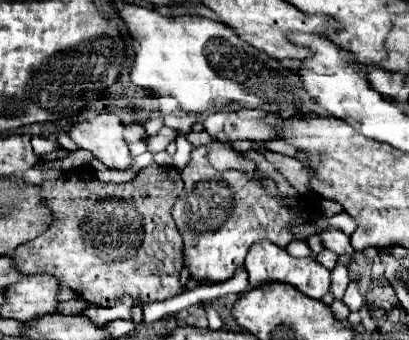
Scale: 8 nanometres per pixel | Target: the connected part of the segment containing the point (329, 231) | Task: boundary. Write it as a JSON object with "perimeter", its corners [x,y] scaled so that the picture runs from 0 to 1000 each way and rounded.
{"perimeter":[[[802,665],[802,671],[782,676],[778,694],[787,700],[792,729],[822,741],[826,753],[836,753],[836,747],[846,747],[846,753],[866,753],[866,729],[861,729],[861,718],[856,718],[856,700],[851,700],[831,671],[812,671],[812,665]]]}

